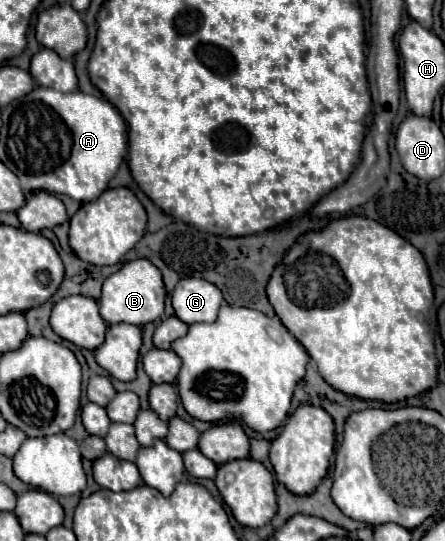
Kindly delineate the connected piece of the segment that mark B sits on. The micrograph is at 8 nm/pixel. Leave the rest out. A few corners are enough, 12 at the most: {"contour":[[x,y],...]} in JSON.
{"contour":[[148,259],[102,283],[104,323],[142,327],[164,313],[166,289]]}

